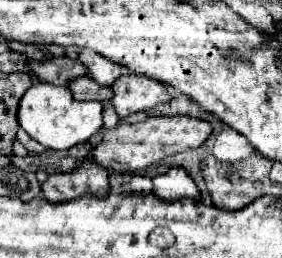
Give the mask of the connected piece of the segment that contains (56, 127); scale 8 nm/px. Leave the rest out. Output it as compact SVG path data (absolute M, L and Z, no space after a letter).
M33 84L19 104L21 128L39 144L49 150L69 150L75 144L87 142L95 132L103 128L103 104L101 102L77 102L67 86Z

